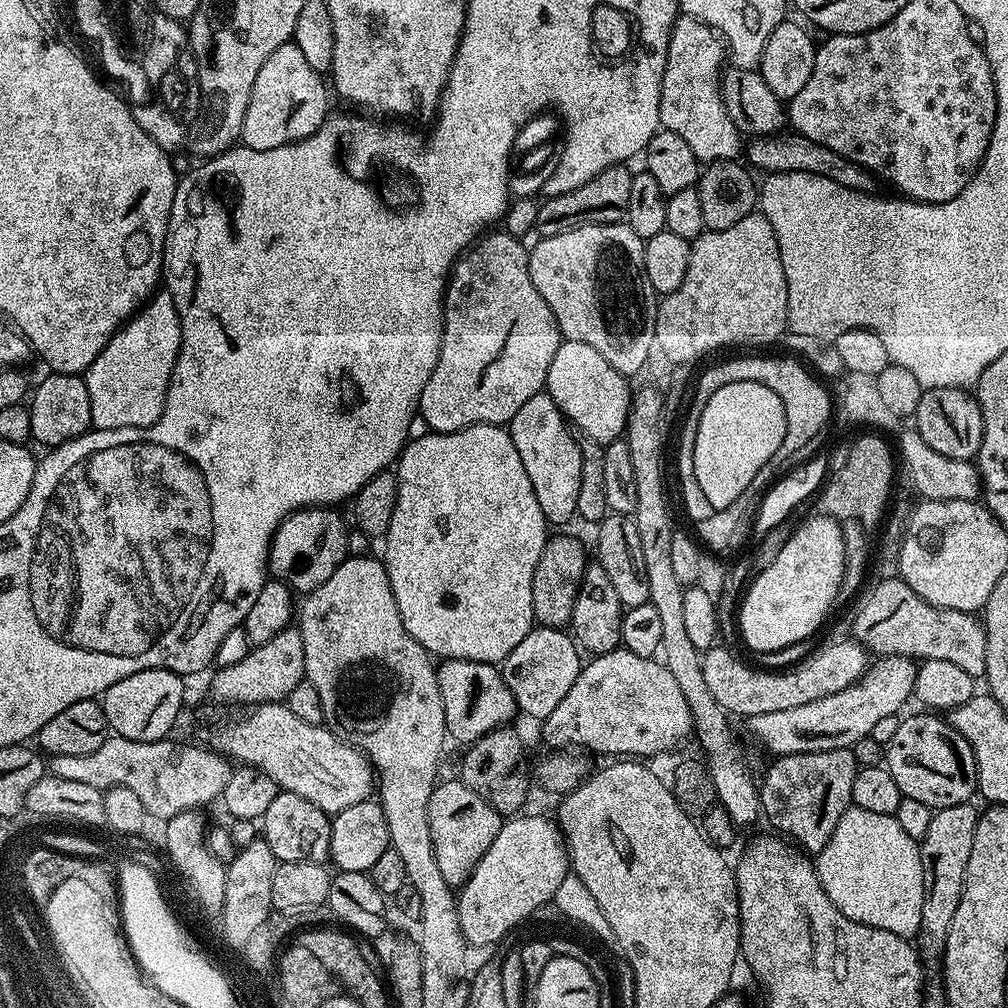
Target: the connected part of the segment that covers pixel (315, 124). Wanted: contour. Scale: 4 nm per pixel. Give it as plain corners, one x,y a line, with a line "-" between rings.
295,42
278,46
278,50
274,50
266,62
262,62
262,70
258,70
258,78
254,78
254,90
250,90
246,118
242,118
240,140
243,147
274,150
278,146
312,136
314,130
318,130
330,115
330,88
326,80
324,85
324,80
325,77
316,72
314,66
306,63
306,57

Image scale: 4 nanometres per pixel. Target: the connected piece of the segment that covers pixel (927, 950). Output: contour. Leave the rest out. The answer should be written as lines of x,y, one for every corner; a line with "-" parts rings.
975,803
946,806
933,811
930,827
926,830
926,838
919,840
922,866
925,874
925,901
922,903
921,928
918,935
918,951
925,961
939,961
944,954
944,943
950,930
950,921
954,919
954,910
958,910
958,902
964,889
964,867
970,862
970,846
974,846
974,830
978,819
978,808

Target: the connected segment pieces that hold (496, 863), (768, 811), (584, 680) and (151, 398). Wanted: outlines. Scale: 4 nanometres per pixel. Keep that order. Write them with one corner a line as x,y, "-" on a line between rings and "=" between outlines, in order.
517,814
505,819
498,838
490,842
490,850
482,854
478,866
459,889
456,905
458,922
469,945
496,944
515,924
551,901
562,878
570,874
568,845
555,819
=
850,748
822,750
806,754
778,756
771,761
764,780
759,781
763,815
781,837
795,842
805,853
817,854
830,841
831,834
852,804
854,778
858,765
=
623,646
613,652
593,655
592,660
581,667
574,686
566,693
566,698
558,702
554,714
543,717
544,744
548,750
583,750
601,752
608,758
648,758
672,752
687,736
694,732
692,711
678,686
672,671
659,659
647,656
638,658
=
166,290
155,293
106,342
102,354
83,373
90,394
92,428
122,430
151,428
164,409
174,362
182,342
182,326
174,298

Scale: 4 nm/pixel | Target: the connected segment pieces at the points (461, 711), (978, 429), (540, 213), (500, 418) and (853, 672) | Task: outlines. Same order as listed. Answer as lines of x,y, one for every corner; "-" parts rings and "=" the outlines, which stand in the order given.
446,660
436,669
438,690
442,694
444,730
461,746
473,744
490,730
505,727
518,709
514,694
504,681
503,671
495,664
470,662
469,660
=
929,388
923,393
918,402
918,410
914,417
914,430
938,454
946,454
946,458
972,460
980,455
980,443
984,441
984,427
982,426
982,410
971,391
962,388
=
617,166
615,168
607,168
602,170
602,174
598,174
594,178
590,178
590,182
586,182
584,186
578,186
576,190
570,190
561,196
549,196
539,205
537,210
537,220
535,231
541,237
553,236
559,232
565,232
571,228
577,228
583,224
619,224
627,217
628,203
630,202
630,182
633,173
627,172
627,167
=
505,230
481,235
452,266
444,289
444,333
438,362
420,395
418,414
433,432
457,432
475,424
507,425
534,394
545,391
550,362
562,343
560,327
530,278
525,241
=
836,640
833,644
824,644
817,652
812,652
801,664
788,668
785,672
763,672
760,668
751,668
743,664
732,652
727,652
723,646
708,649
702,656
702,674
706,674
706,687
714,694
714,702
722,706
724,711
733,717
757,716
771,714
774,710
790,710
793,706
802,706
806,702
814,702
818,698
826,698
826,694
838,694
838,690
846,690
855,684
870,667
870,652
859,640

